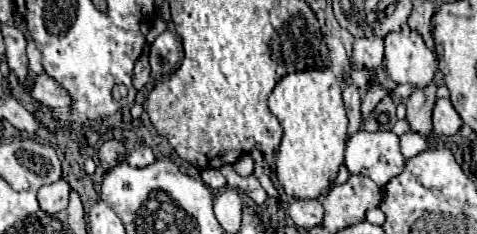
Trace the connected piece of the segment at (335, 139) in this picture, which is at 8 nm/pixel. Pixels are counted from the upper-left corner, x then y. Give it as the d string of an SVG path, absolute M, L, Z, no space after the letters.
M331 67L285 75L269 97L269 109L283 127L275 173L285 195L291 199L319 199L327 195L343 165L347 141L347 113L341 99L341 85Z

